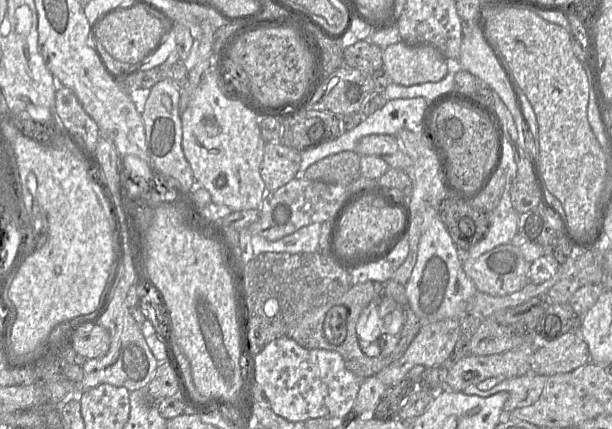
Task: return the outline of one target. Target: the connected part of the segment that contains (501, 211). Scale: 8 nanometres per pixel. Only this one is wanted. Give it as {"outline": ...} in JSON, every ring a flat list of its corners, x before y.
{"outline":[[506,183,498,205,490,212,489,229,485,237,467,251,471,257,479,257,487,251,512,243,518,235,519,214,514,209]]}

